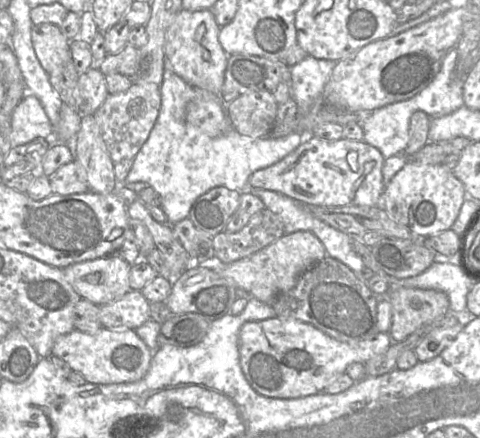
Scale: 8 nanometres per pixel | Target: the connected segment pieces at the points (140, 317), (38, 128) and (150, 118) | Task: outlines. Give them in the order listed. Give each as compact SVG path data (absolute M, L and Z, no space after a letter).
M130 290L120 298L100 306L101 325L108 329L135 330L150 319L149 304L140 290Z
M27 94L14 108L11 119L12 147L26 144L36 138L54 138L55 126L50 122L41 102Z
M135 83L124 92L109 95L94 112L93 116L114 164L124 159L134 159L146 142L157 120L160 106L159 85L154 83Z

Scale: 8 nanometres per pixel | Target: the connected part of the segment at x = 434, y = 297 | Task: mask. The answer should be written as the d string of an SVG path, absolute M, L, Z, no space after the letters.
M400 287L390 294L389 301L392 304L390 336L393 342L407 338L450 310L448 296L435 289Z

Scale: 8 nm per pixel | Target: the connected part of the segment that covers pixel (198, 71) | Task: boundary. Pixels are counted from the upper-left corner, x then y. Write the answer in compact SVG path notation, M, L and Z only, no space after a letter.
M181 9L165 34L164 55L171 70L194 88L220 95L224 84L228 54L219 43L220 27L210 9Z

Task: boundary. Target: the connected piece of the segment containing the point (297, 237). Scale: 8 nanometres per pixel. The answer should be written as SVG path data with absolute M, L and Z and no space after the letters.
M297 231L284 234L275 242L258 252L231 263L223 263L216 257L207 261L198 261L198 267L214 269L225 278L232 279L243 291L261 302L270 304L280 293L292 289L301 273L327 256L322 242L309 231Z

